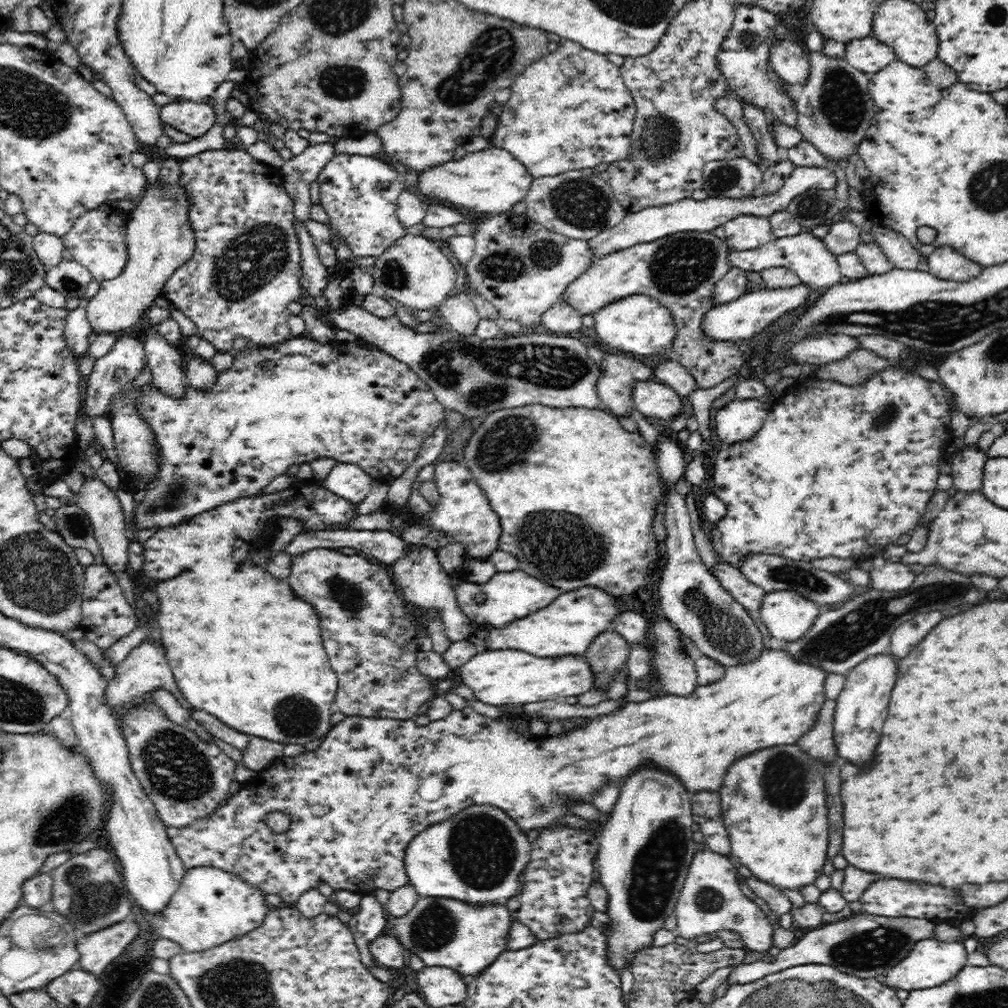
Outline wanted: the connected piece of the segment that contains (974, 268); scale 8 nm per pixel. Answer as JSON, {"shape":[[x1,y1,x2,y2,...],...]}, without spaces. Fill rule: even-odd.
{"shape":[[948,245,934,249,926,260,930,267,929,271,942,280,966,282,966,280,978,276,984,268]]}

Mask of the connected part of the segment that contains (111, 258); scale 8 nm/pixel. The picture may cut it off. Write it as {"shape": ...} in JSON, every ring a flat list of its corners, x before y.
{"shape":[[99,209,84,212,71,226,68,234,60,237,73,259,87,268,97,282,112,280,122,274,128,260,125,230,129,212,126,210,102,211]]}

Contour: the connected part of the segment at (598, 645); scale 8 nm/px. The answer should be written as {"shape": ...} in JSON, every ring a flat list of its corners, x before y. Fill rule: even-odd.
{"shape":[[610,629,594,638,585,650,587,661,593,666,595,686,609,688,612,679,628,660,630,643,618,632]]}

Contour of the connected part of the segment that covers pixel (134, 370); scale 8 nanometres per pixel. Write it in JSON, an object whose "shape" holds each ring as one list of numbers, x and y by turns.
{"shape":[[132,332,116,335,112,350,102,358,95,359,95,365,87,378,87,391,85,396,85,412,90,417,108,413,110,400,116,392,120,392,126,384,138,377,146,366,146,357,143,342]]}

